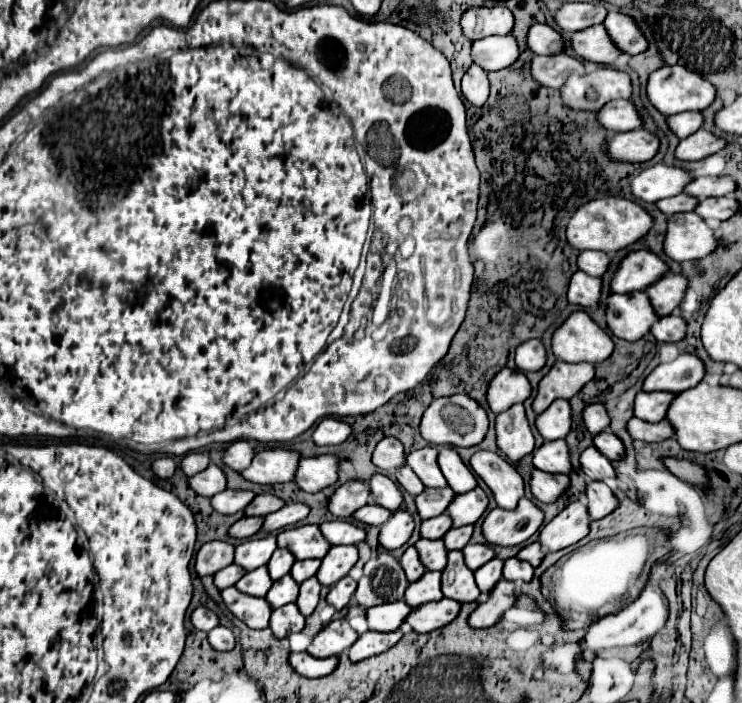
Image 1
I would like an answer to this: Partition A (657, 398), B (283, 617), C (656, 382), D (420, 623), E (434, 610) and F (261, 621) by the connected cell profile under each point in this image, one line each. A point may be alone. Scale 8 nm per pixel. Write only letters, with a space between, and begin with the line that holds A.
A
B
C
D E
F

